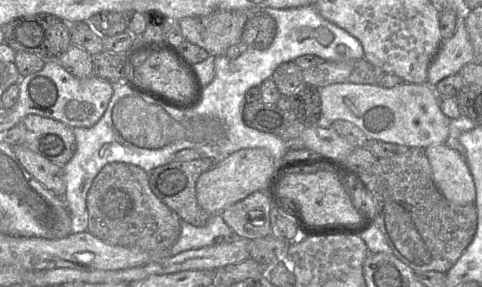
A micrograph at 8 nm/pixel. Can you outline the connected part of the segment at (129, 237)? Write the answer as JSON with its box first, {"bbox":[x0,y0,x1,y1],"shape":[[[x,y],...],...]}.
{"bbox":[87,162,181,252],"shape":[[[124,162],[105,165],[93,180],[88,192],[87,210],[87,231],[111,245],[147,252],[168,251],[180,236],[181,219],[154,194],[149,185],[149,173],[136,165]]]}

